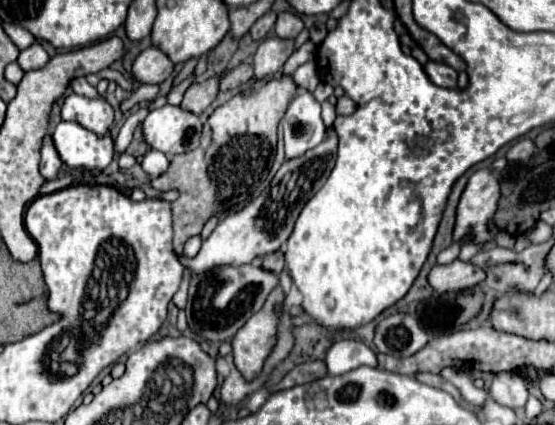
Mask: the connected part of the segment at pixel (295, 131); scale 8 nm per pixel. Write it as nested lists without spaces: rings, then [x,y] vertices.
[[[303,91],[289,103],[281,123],[283,123],[287,159],[303,155],[305,151],[319,145],[325,137],[321,103],[309,91]]]

